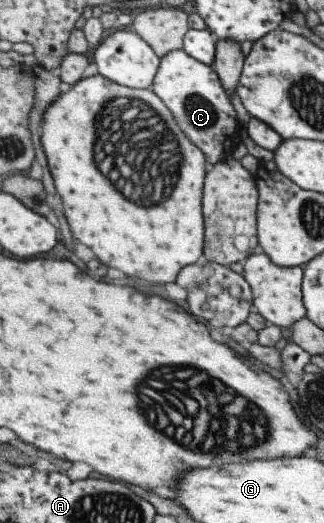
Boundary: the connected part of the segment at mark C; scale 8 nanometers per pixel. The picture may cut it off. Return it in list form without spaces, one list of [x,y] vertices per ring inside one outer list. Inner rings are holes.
[[[182,48],[160,57],[149,90],[170,110],[183,136],[203,153],[207,167],[222,161],[241,142],[238,119],[215,69],[192,59]]]

